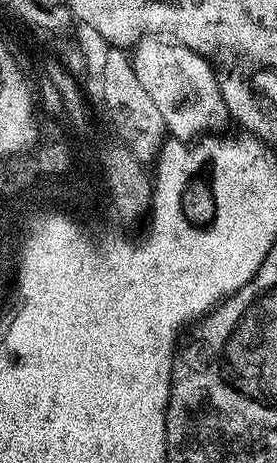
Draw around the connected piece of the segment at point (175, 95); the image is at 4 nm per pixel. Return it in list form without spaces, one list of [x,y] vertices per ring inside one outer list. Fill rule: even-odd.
[[[144,37],[133,48],[133,62],[135,72],[141,80],[141,86],[149,92],[149,98],[161,109],[161,117],[166,134],[172,139],[191,141],[200,134],[199,131],[199,94],[202,91],[218,92],[219,79],[210,67],[208,56],[199,55],[193,49],[172,41],[167,37]]]

